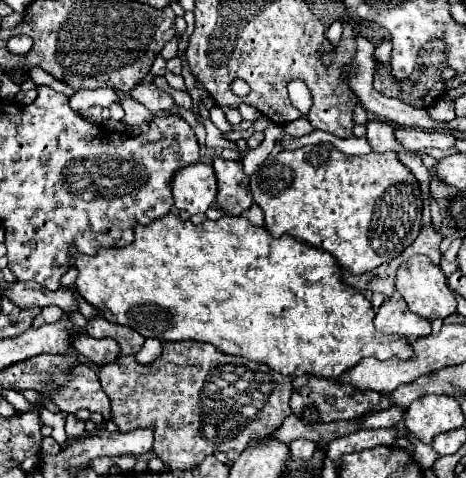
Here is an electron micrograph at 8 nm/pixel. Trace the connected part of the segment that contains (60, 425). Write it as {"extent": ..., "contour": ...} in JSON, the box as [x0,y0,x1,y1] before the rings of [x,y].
{"extent":[40,409,68,445],"contour":[[[40,409],[42,413],[42,421],[44,425],[50,425],[54,431],[52,431],[52,437],[62,445],[68,445],[68,437],[64,433],[64,415],[62,413],[52,413],[48,409]]]}

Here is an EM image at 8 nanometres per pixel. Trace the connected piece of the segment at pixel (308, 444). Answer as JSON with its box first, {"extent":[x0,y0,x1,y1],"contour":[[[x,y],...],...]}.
{"extent":[288,439,316,461],"contour":[[[296,439],[296,441],[292,441],[288,445],[288,449],[290,449],[290,455],[294,459],[304,459],[306,461],[306,459],[310,459],[314,455],[316,443],[314,441],[306,441],[306,439]]]}

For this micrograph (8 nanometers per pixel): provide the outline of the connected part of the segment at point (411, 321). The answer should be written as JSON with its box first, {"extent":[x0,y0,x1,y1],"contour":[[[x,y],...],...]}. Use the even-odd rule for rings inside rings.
{"extent":[374,299,432,341],"contour":[[[384,299],[380,305],[374,325],[380,333],[396,333],[396,335],[406,335],[410,341],[416,341],[420,337],[426,337],[432,333],[430,321],[422,319],[420,315],[414,315],[402,299]]]}

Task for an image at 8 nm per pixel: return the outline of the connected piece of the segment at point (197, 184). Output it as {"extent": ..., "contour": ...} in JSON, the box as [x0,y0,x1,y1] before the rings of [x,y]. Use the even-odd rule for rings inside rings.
{"extent":[170,163,216,215],"contour":[[[192,163],[178,169],[170,183],[174,205],[188,215],[204,213],[216,197],[216,175],[206,163]]]}

